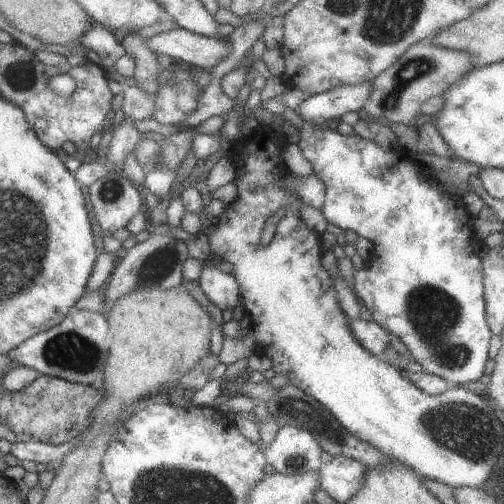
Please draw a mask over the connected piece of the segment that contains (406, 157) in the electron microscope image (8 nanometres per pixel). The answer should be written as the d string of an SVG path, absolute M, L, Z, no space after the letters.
M295 124L296 130L300 134L298 136L298 148L305 152L306 160L313 164L314 176L319 176L325 181L325 197L320 209L324 218L329 224L334 224L334 228L345 229L345 232L356 232L358 236L364 236L366 240L370 240L370 244L374 244L374 256L368 257L368 268L355 270L353 274L355 294L362 305L370 310L373 321L393 336L398 337L407 347L410 359L418 362L427 373L439 376L454 386L470 384L470 382L476 382L478 379L484 379L484 367L488 362L490 340L493 334L486 322L482 261L479 255L485 245L484 241L476 235L473 223L475 215L466 212L463 203L458 201L450 192L439 190L437 182L433 181L431 174L424 170L421 165L418 155L397 151L396 147L392 150L380 148L378 144L374 144L374 142L370 142L370 140L358 136L358 134L347 136L338 131L330 130L328 127Z

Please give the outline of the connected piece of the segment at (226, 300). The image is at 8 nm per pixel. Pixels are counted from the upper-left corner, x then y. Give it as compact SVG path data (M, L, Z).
M208 260L202 266L199 285L210 302L220 310L234 310L241 300L238 281L232 273L226 273L211 265Z

